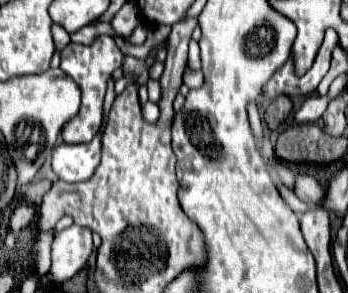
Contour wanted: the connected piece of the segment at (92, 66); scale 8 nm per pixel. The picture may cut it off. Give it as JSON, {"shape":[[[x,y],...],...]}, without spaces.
{"shape":[[[102,35],[92,45],[76,45],[76,43],[70,43],[60,53],[60,57],[62,57],[60,69],[66,75],[70,75],[78,83],[78,87],[82,91],[82,107],[80,107],[78,115],[64,125],[62,139],[66,143],[86,143],[86,141],[90,141],[98,133],[98,129],[102,125],[102,101],[104,101],[104,95],[106,95],[106,81],[112,75],[112,71],[122,65],[124,55],[120,53],[118,47],[112,47],[112,37]]]}

